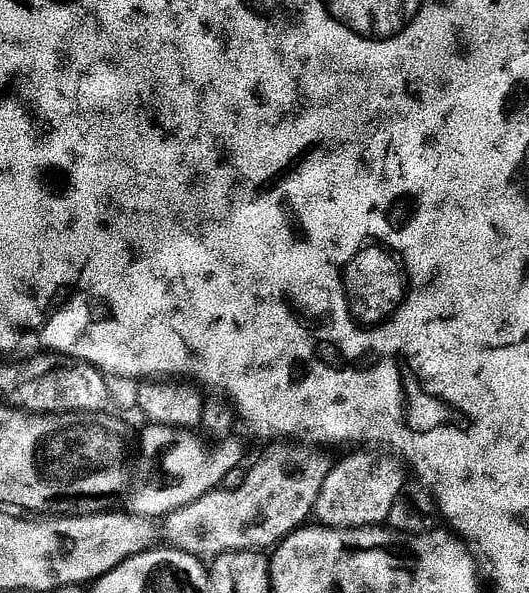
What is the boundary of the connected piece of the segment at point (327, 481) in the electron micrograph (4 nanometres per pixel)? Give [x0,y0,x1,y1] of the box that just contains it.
[314,454,404,530]

